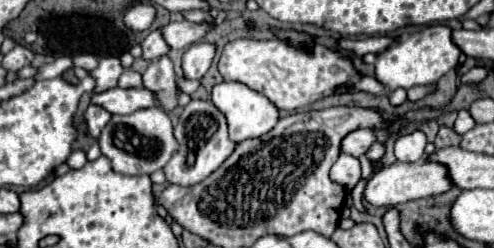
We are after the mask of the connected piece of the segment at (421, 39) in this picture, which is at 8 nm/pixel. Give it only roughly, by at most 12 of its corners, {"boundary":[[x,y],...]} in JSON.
{"boundary":[[435,24],[375,62],[387,92],[437,82],[461,48]]}

